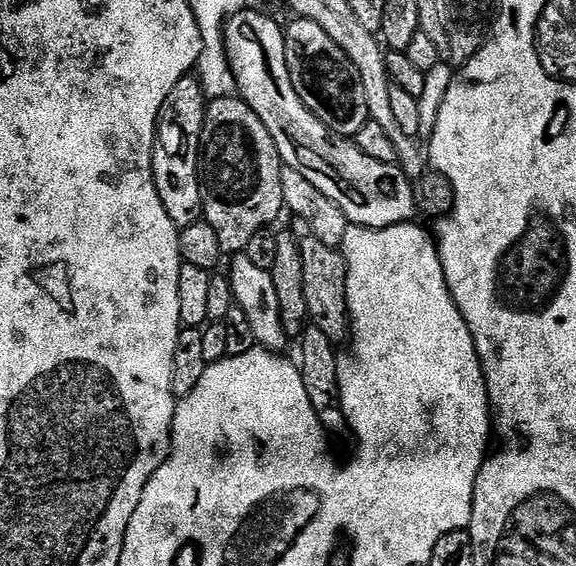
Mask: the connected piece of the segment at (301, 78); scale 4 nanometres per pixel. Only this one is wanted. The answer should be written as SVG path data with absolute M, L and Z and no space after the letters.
M296 18L284 30L284 51L286 52L286 68L290 72L290 80L294 84L294 92L310 108L322 124L334 134L349 140L355 139L356 133L367 122L368 109L366 95L362 93L362 80L350 64L350 56L326 36L326 31L314 20Z

